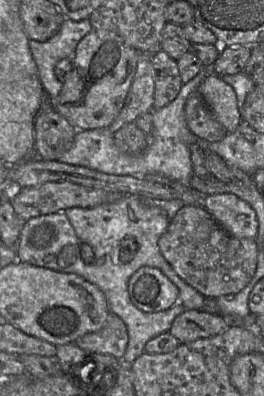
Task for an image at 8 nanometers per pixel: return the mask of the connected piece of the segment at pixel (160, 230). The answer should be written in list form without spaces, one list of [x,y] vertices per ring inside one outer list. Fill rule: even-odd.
[[[135,195],[93,208],[73,207],[63,213],[33,217],[22,226],[16,246],[17,262],[77,274],[97,285],[106,296],[110,312],[119,316],[127,327],[129,341],[122,361],[129,365],[145,352],[145,345],[150,339],[169,332],[174,319],[185,309],[204,310],[207,301],[207,298],[178,277],[160,251],[159,239],[165,233],[170,220],[164,210],[147,204]],[[81,241],[92,248],[92,263],[83,260]],[[129,252],[135,252],[132,259],[129,262],[123,261],[123,257]],[[142,266],[159,269],[175,284],[179,289],[178,303],[160,312],[144,312],[133,304],[128,292],[128,282]]]

